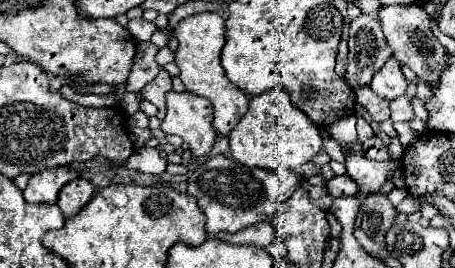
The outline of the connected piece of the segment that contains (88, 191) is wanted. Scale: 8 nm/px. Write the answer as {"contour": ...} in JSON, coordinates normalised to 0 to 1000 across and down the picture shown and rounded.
{"contour":[[[163,668],[154,675],[149,690],[141,690],[141,705],[132,713],[132,735],[127,735],[127,772],[136,780],[141,810],[158,810],[167,802],[207,728],[207,690],[189,668]]]}

